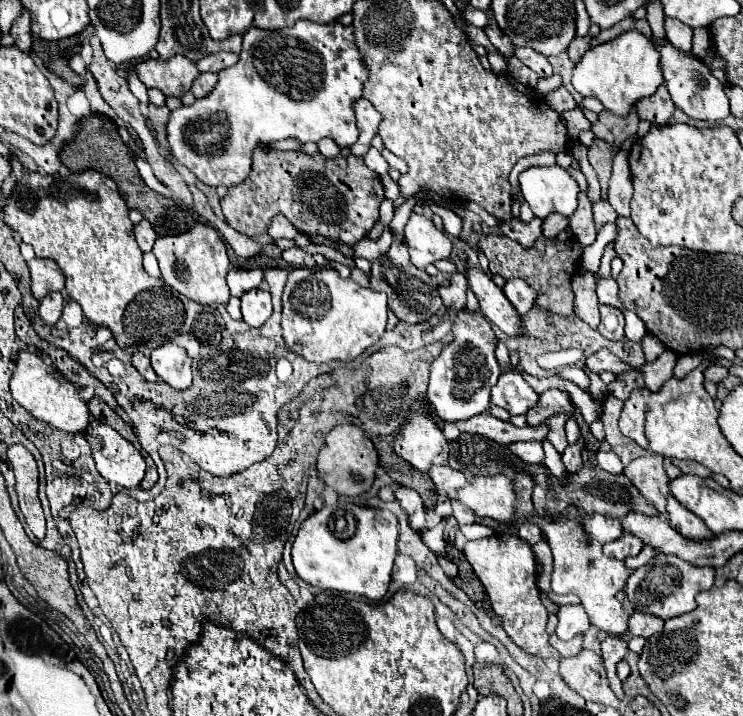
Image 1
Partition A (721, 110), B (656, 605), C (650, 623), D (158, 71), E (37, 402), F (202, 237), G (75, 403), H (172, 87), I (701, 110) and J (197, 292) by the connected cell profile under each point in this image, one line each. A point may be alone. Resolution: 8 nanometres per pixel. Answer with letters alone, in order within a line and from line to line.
A I
B
C
D H
E G
F J

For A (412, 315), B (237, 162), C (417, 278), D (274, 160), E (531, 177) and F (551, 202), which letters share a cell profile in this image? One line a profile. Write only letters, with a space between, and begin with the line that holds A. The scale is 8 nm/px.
A C
B
D
E F

